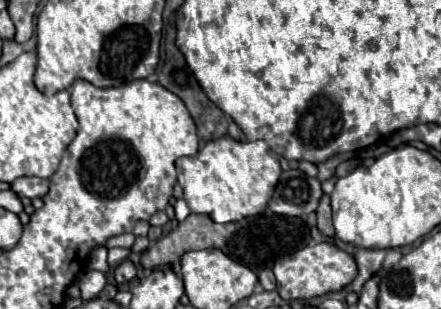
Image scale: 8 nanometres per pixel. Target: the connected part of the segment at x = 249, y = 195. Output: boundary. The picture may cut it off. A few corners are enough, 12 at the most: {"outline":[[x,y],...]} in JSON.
{"outline":[[208,141],[176,161],[184,199],[216,223],[260,213],[282,173],[266,141]]}

